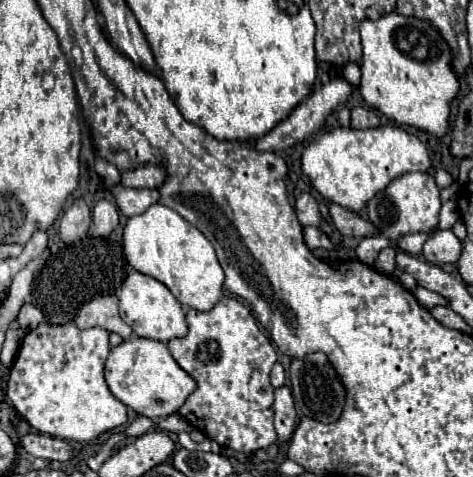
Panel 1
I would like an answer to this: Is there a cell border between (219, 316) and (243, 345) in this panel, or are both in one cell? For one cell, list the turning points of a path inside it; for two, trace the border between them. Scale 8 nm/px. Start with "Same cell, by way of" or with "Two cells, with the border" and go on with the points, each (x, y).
Same cell, by way of (224, 327), (224, 337)

